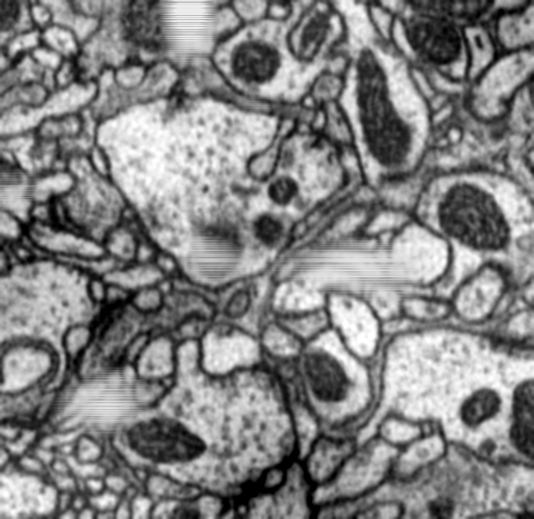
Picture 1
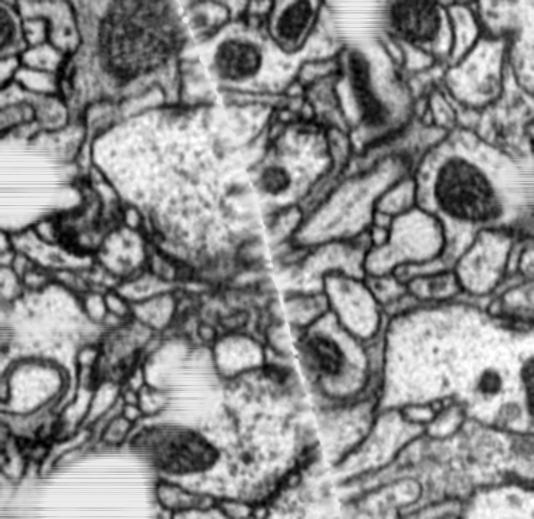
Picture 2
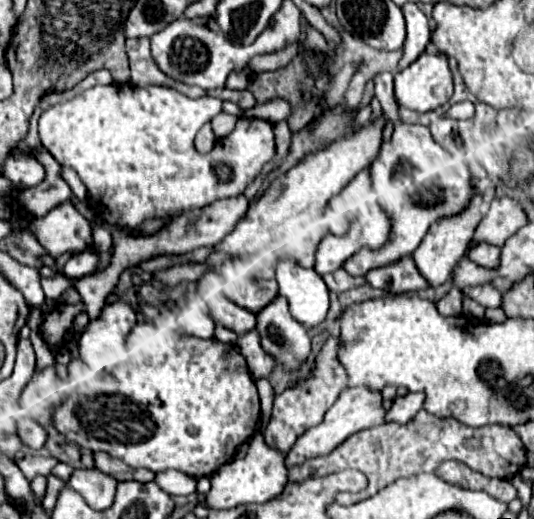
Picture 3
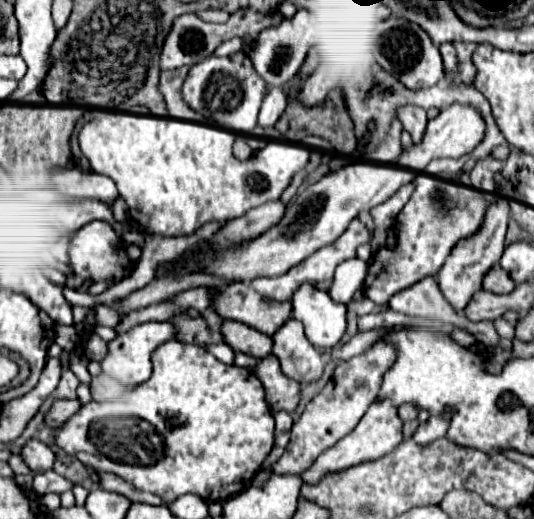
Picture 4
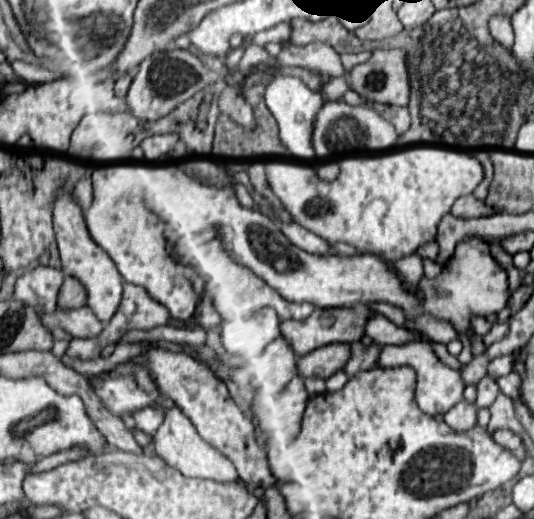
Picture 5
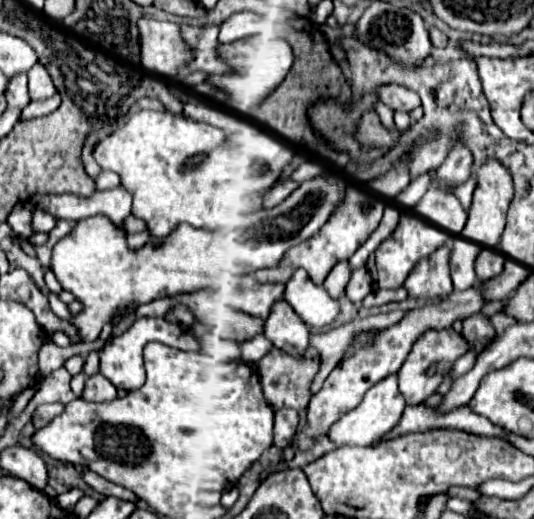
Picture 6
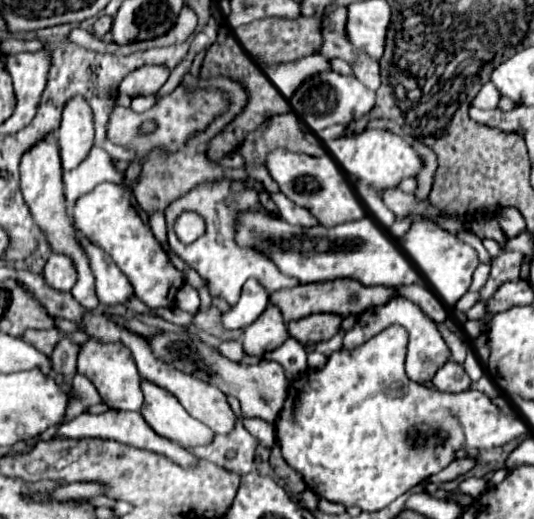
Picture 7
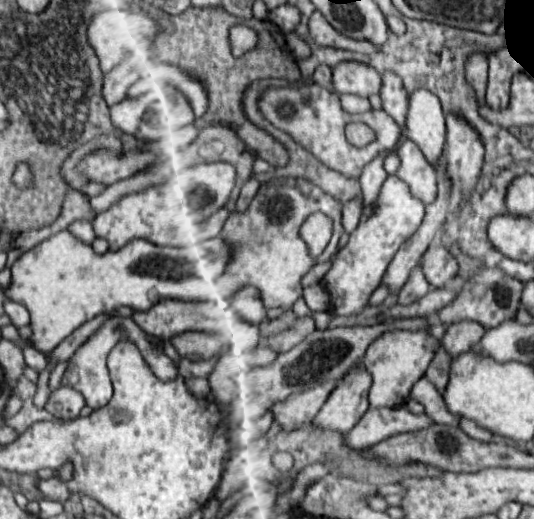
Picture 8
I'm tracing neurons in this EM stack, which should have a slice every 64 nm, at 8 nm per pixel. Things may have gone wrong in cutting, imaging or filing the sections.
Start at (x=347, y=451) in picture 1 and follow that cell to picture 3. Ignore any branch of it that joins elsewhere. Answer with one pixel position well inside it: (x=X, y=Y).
(x=303, y=406)

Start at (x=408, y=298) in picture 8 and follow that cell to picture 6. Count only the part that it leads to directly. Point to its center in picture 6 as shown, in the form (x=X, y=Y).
(x=495, y=184)

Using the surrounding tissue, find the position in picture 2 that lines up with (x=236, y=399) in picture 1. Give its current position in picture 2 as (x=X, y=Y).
(x=248, y=405)

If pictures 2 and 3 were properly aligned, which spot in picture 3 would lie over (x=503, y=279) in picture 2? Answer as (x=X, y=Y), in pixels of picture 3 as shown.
(x=459, y=276)

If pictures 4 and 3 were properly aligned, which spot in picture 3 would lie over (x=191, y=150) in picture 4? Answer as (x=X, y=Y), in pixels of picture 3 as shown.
(x=153, y=137)

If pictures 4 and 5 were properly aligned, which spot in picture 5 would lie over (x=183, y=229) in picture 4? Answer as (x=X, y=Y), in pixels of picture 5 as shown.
(x=383, y=253)

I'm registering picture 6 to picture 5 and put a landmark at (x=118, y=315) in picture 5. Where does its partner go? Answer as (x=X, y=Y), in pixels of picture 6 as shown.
(x=449, y=289)

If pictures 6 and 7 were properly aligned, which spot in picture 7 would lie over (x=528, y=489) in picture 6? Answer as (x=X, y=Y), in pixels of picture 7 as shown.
(x=11, y=501)

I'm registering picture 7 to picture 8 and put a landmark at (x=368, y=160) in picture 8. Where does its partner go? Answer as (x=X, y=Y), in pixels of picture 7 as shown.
(x=137, y=157)

